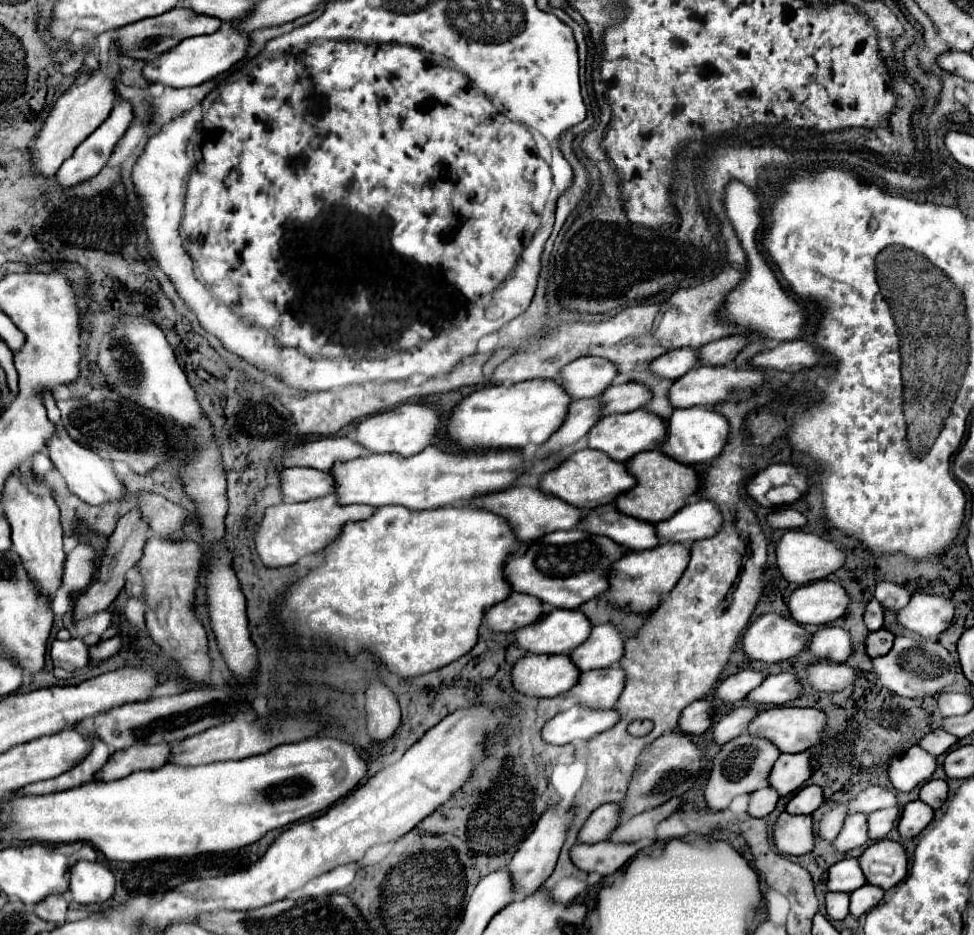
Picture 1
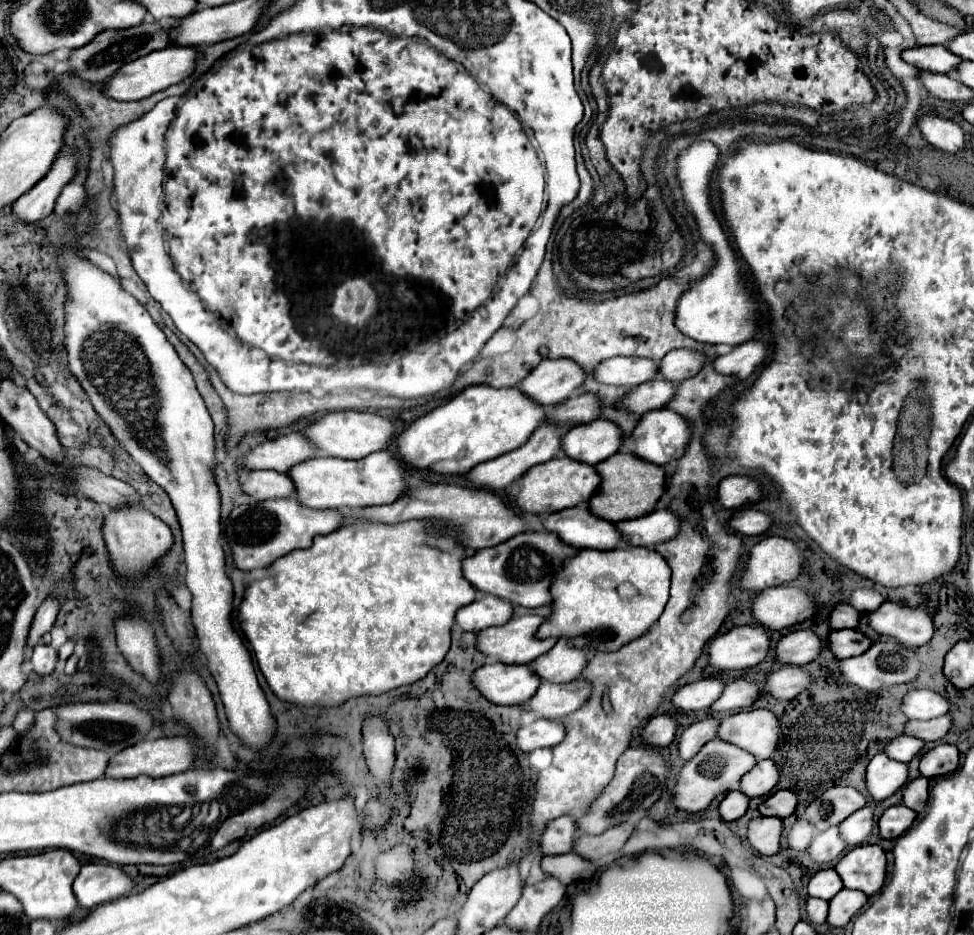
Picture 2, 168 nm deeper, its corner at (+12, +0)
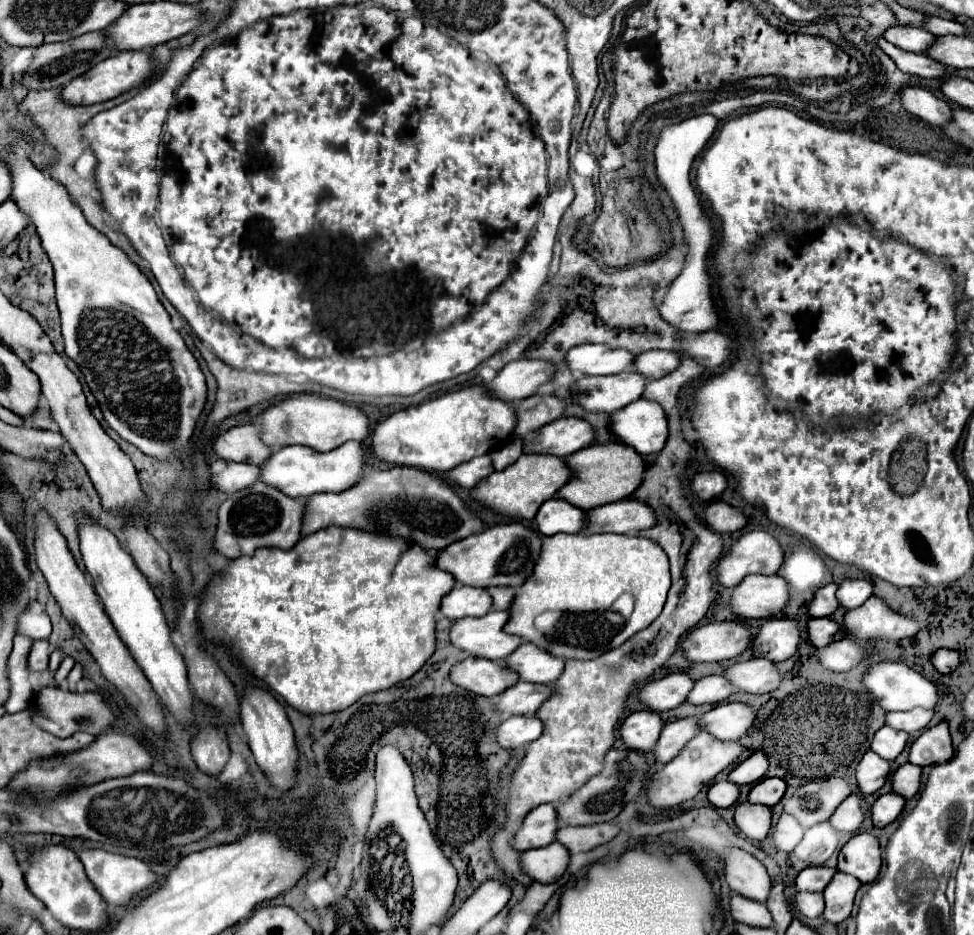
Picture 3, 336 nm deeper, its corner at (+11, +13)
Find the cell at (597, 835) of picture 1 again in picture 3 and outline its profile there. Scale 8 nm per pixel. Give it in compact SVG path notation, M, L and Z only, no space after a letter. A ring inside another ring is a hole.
M550 803L538 805L524 817L520 829L514 833L512 843L510 843L512 849L528 851L528 849L550 845L554 841L556 823L558 823L556 809Z

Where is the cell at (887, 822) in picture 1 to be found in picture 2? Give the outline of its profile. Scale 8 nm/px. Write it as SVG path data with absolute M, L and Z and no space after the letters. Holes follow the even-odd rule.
M865 806L865 808L853 812L853 816L845 818L839 824L839 830L849 846L859 846L871 834L873 826L875 826L875 814L869 806Z

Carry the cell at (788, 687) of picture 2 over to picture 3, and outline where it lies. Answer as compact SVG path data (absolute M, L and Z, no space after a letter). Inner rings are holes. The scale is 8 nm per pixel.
M748 659L744 663L734 663L722 673L736 691L746 693L768 693L780 685L780 673L776 665L762 659Z

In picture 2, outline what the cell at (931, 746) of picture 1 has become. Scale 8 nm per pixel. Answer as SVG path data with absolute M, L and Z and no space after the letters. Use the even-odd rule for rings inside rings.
M905 734L905 736L899 736L893 742L889 742L885 748L885 754L889 754L889 758L899 760L899 762L911 762L923 746L925 746L925 742L921 742L919 738Z

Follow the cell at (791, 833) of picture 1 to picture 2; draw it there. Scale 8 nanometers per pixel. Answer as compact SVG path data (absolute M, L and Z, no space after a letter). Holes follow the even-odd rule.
M761 816L761 818L755 818L749 822L747 838L759 854L773 856L781 848L781 832L783 832L781 818L763 818Z

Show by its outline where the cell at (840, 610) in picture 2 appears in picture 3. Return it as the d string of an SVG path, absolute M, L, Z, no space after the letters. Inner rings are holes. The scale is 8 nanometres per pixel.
M828 583L820 589L816 589L810 605L808 605L808 615L810 617L830 617L840 605L836 599L836 585Z

